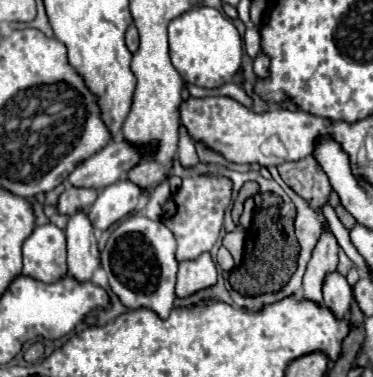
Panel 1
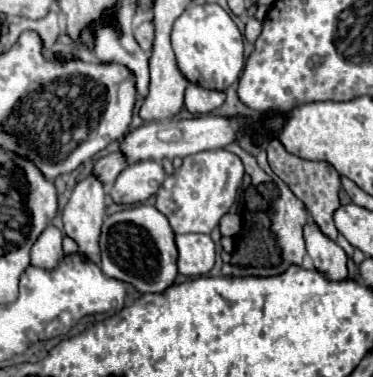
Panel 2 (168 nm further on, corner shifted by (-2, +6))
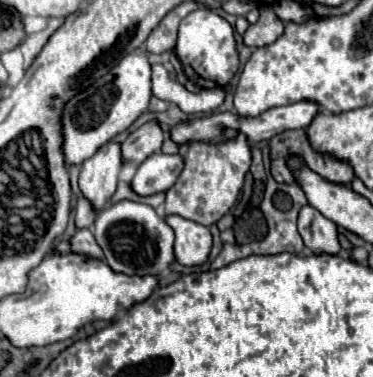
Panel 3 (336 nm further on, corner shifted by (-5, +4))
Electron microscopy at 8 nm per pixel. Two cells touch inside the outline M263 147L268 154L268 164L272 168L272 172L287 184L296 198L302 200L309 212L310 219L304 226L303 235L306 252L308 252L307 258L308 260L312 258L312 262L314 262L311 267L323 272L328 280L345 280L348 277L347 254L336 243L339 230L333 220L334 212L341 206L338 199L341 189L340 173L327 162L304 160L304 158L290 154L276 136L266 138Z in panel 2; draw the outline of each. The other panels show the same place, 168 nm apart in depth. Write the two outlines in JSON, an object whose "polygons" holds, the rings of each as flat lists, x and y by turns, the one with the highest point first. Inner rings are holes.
{"polygons":[[[276,136,266,138,263,147,268,154,268,164,272,168,272,172,287,184,296,198,302,200,309,212,309,217,318,224,319,230,322,230,327,238,336,241,339,230,334,224,333,214,341,206,338,199,338,193,341,189,340,173,327,162,304,160,304,158,290,154]],[[308,219,303,229,304,243,308,260,312,258,311,267,326,275,328,280,340,281,348,277,347,254,335,240,327,238,319,230,318,224]]]}

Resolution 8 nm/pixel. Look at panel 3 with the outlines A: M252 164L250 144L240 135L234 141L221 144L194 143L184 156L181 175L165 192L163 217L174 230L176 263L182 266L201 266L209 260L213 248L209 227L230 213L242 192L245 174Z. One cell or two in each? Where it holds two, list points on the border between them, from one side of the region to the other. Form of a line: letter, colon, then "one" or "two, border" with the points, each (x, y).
A: two, border (163, 216), (169, 214), (181, 215), (186, 219), (196, 221), (208, 227)

